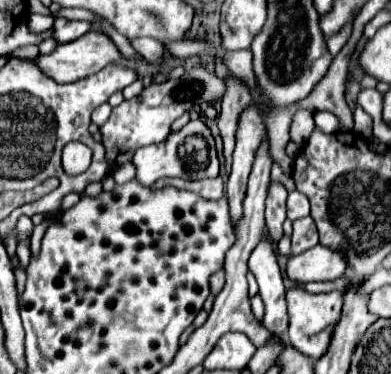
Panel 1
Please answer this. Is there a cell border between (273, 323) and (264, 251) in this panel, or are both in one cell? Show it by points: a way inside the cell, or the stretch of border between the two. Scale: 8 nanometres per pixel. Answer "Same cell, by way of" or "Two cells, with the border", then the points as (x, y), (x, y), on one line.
Same cell, by way of (268, 284)

